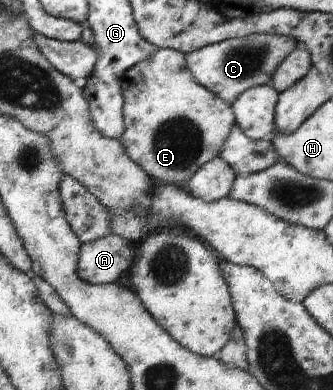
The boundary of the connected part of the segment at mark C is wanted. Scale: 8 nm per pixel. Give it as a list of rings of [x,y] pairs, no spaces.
[[[251,33],[244,37],[210,44],[184,55],[187,68],[192,72],[195,82],[232,105],[248,88],[271,84],[272,74],[277,67],[299,45],[295,38],[287,35]]]

